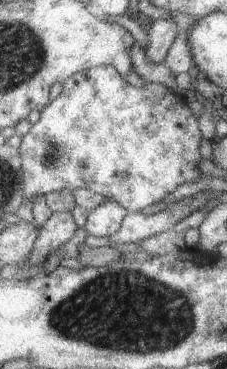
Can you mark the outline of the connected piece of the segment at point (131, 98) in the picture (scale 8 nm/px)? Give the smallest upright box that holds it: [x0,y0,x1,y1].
[21,65,203,213]

